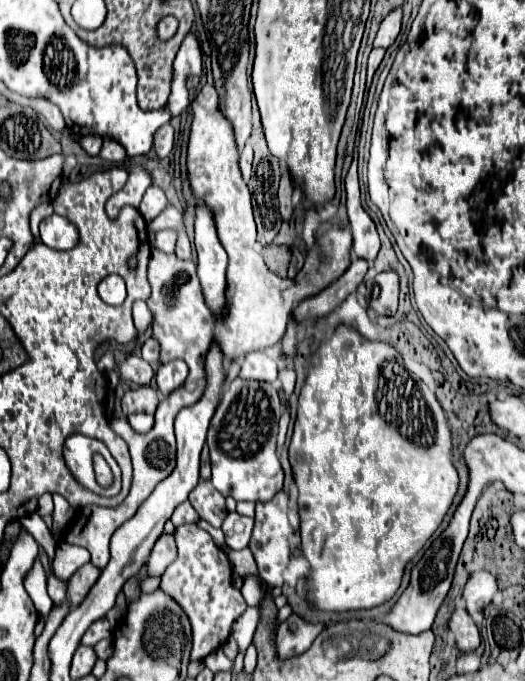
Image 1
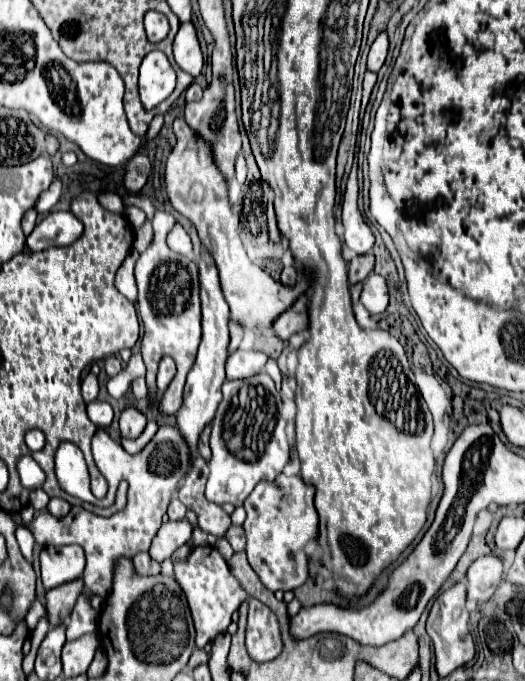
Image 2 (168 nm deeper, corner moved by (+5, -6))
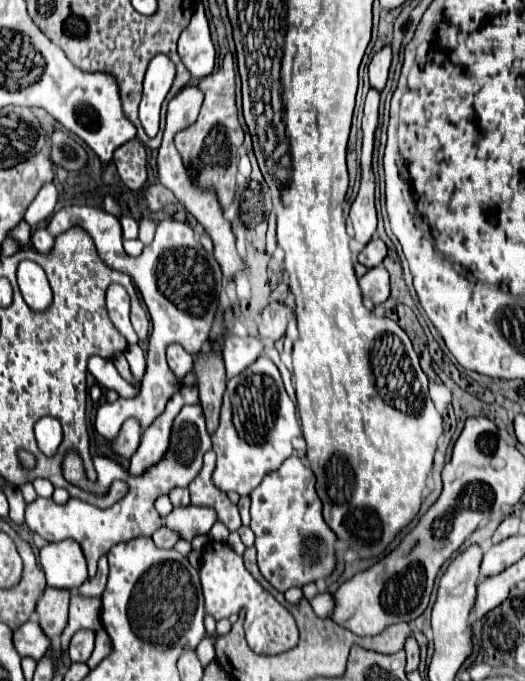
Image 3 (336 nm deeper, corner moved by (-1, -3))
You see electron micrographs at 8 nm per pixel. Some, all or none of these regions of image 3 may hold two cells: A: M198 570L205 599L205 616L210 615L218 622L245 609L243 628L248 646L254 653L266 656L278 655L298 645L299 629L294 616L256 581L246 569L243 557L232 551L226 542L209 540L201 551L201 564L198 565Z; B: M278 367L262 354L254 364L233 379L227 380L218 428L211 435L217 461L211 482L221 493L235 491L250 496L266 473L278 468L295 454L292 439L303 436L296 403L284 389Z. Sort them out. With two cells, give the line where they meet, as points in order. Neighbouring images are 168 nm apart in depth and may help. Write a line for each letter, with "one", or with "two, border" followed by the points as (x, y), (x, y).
A: one
B: one

